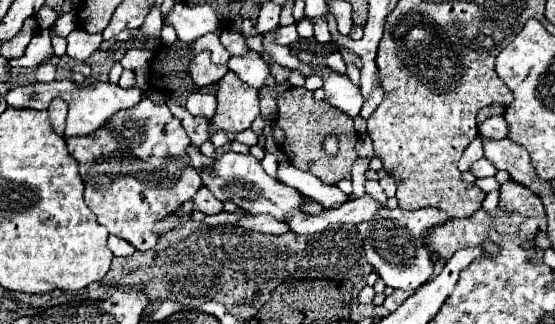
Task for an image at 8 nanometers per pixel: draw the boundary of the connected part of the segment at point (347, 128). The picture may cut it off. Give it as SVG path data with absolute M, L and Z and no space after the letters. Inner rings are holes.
M289 88L279 98L279 112L277 112L277 126L285 132L285 140L281 142L281 150L285 152L287 160L301 168L315 174L325 184L337 184L343 178L351 178L351 166L357 160L355 142L359 140L353 118L339 108L325 106L323 102L313 100L311 92L305 88ZM327 136L335 136L339 142L337 154L329 156L323 148L323 140Z

